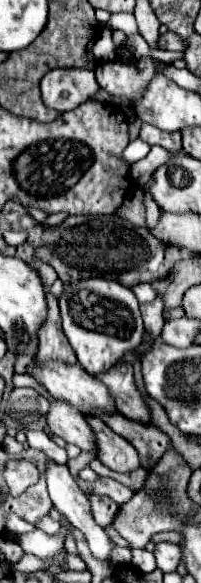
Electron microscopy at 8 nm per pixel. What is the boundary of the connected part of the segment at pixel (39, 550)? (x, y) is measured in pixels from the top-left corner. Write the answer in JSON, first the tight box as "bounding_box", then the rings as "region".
{"bounding_box":[20,529,66,561],"region":[[[34,529],[32,533],[26,533],[20,537],[20,545],[26,553],[52,561],[64,551],[64,537],[66,537],[64,529],[60,535],[46,535],[46,533]]]}

